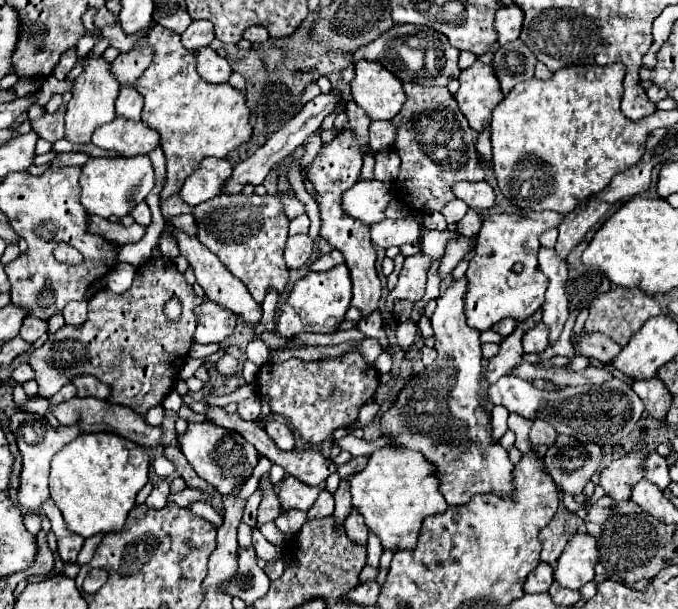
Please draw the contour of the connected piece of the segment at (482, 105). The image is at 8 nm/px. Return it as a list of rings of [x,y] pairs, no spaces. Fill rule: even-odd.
[[[475,61],[469,69],[461,71],[459,83],[461,87],[455,93],[455,99],[461,107],[461,113],[469,121],[469,127],[475,133],[481,133],[489,125],[491,111],[503,99],[493,67]]]

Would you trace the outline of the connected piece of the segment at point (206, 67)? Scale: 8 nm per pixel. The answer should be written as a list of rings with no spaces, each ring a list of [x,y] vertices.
[[[211,47],[195,49],[195,61],[197,61],[197,73],[209,81],[209,83],[225,83],[229,79],[231,67],[225,57],[217,55]]]

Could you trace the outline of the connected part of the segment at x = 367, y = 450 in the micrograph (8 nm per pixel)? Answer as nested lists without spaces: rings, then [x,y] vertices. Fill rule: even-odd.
[[[347,435],[347,437],[343,437],[343,439],[337,439],[335,441],[335,445],[337,447],[341,447],[343,451],[349,451],[353,457],[355,455],[371,455],[373,451],[377,451],[377,449],[381,449],[381,447],[385,447],[389,441],[385,441],[385,437],[379,437],[377,441],[363,441],[363,439],[357,439],[357,437],[353,437],[353,435]]]

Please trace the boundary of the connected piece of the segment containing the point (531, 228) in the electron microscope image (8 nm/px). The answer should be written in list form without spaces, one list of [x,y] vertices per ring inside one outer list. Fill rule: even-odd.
[[[543,211],[529,213],[525,217],[519,215],[489,215],[475,243],[475,255],[469,261],[469,269],[465,273],[469,281],[469,289],[465,291],[465,315],[467,323],[479,331],[491,329],[491,325],[499,323],[505,317],[513,317],[515,321],[527,321],[543,303],[549,279],[541,273],[537,265],[539,237],[543,231],[551,227],[559,227],[563,221],[563,213]],[[523,263],[521,273],[513,273],[511,265]]]

